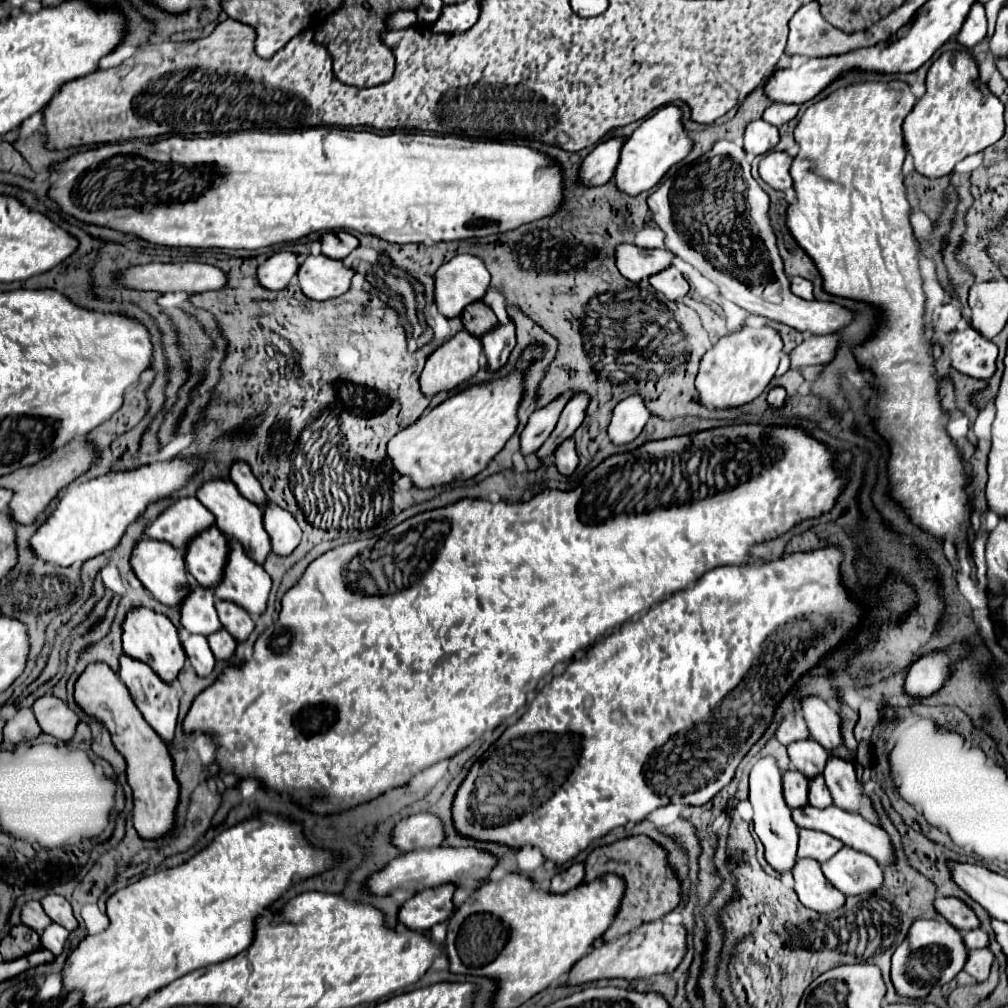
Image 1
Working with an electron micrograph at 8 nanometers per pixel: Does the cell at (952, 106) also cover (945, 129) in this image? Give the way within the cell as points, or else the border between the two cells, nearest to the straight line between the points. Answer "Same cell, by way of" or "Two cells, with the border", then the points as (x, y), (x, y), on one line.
Same cell, by way of (951, 117)

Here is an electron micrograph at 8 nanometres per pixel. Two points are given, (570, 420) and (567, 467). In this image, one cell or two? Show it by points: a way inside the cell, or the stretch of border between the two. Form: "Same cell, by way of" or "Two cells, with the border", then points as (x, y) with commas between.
Two cells, with the border (550, 458), (553, 454), (553, 451), (555, 451), (555, 449), (565, 439), (568, 439), (569, 437), (573, 436)

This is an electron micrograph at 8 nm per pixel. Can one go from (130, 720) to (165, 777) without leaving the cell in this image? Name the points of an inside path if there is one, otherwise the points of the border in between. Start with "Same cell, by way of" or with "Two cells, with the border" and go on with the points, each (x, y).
Same cell, by way of (148, 752)

